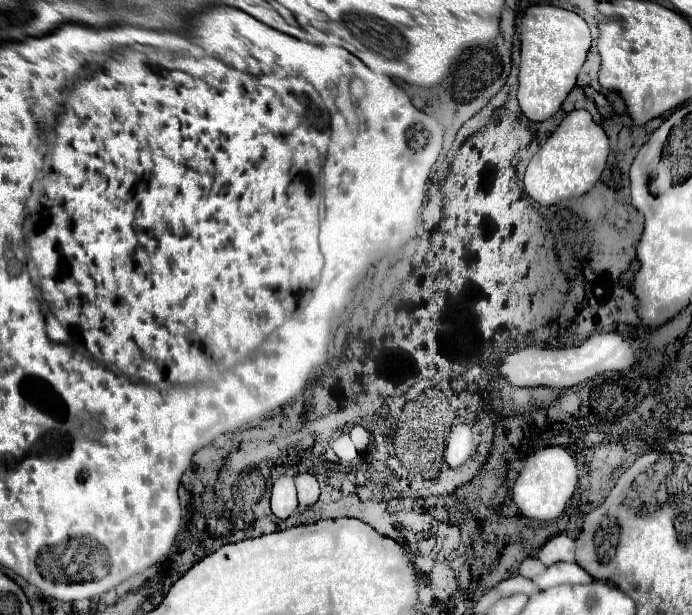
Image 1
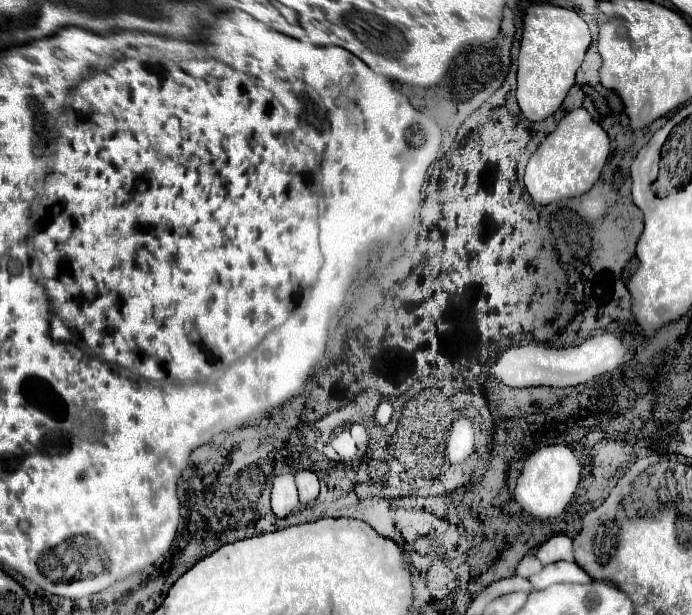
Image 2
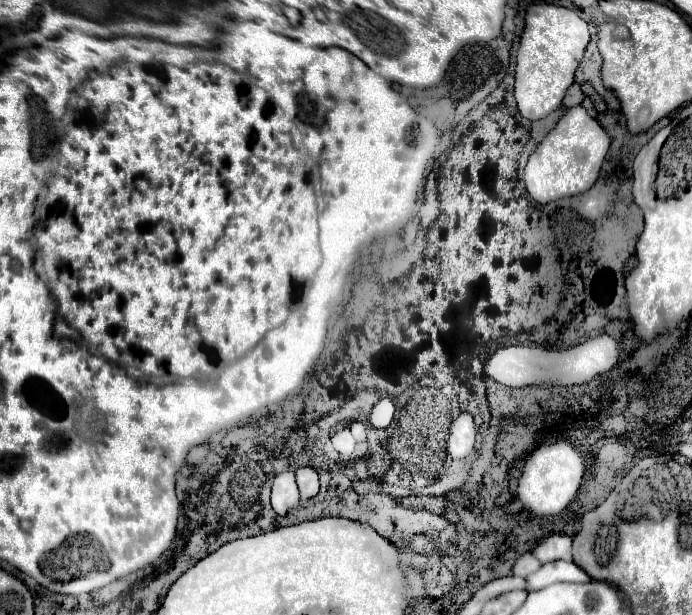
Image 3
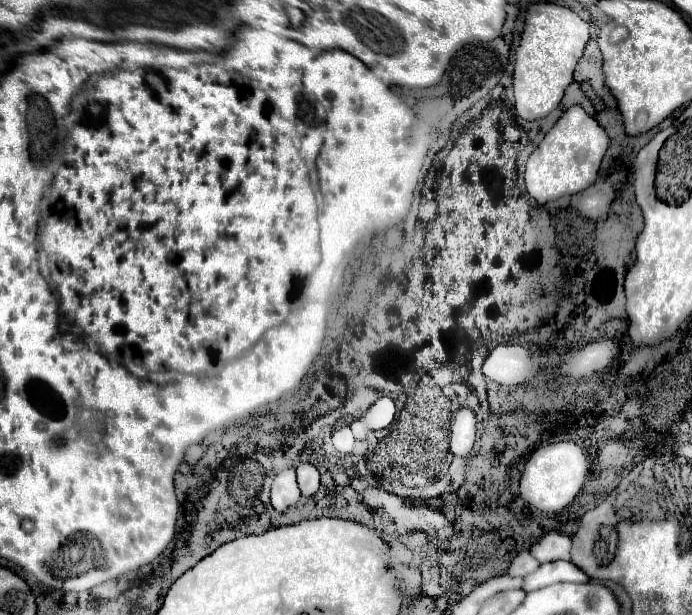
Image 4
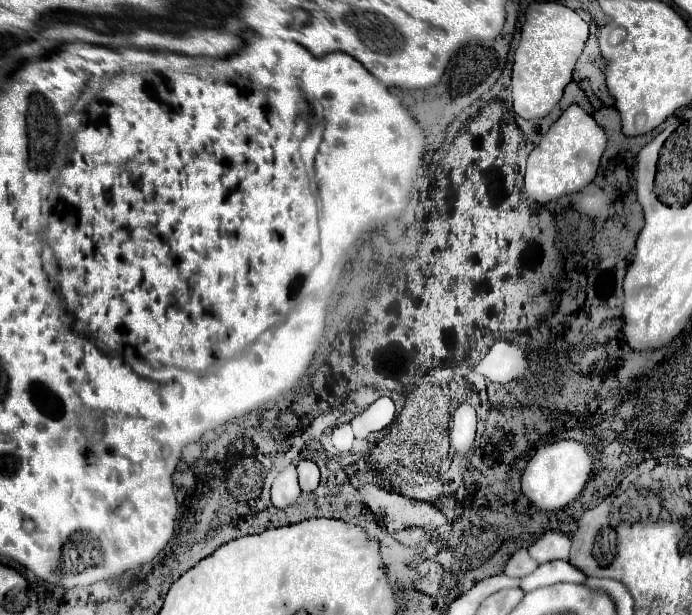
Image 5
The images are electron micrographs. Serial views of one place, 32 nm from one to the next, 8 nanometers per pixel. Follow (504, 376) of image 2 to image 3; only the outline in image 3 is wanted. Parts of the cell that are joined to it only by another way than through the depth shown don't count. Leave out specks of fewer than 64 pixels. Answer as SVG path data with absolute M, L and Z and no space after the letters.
M600 334L596 338L586 340L584 344L572 346L568 350L548 350L540 344L528 344L528 346L504 346L498 348L484 364L484 374L504 386L520 388L520 386L572 386L572 384L584 384L596 374L604 374L612 370L620 360L624 360L628 354L620 348L620 344L608 336Z

